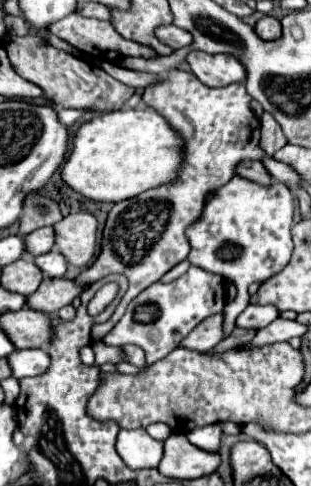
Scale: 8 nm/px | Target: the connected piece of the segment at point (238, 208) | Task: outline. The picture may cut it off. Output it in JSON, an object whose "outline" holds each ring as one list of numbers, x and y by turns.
{"outline":[[235,175,207,199,201,217,185,231,191,245,191,253,187,257,189,263,221,275,237,287,235,299,228,302,223,310,225,338,236,327,237,315,249,305,247,287,251,283,263,283,289,263,293,251,293,213,293,195,283,183,273,181,271,187,263,187]]}

